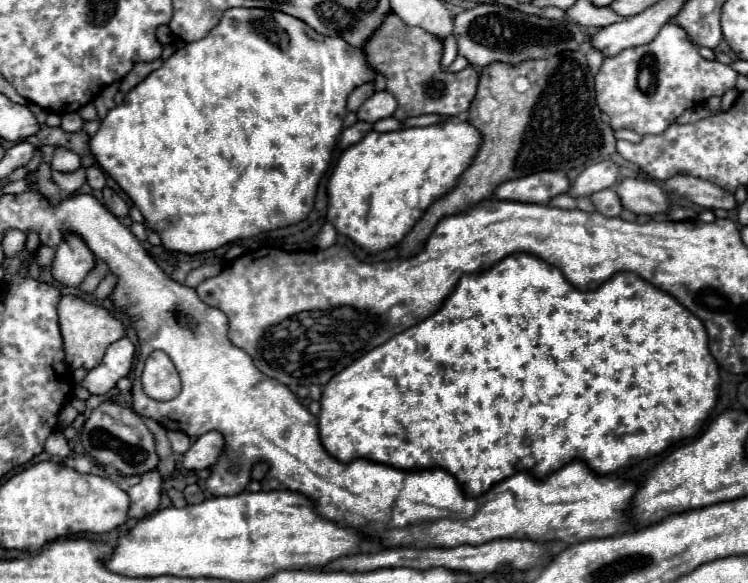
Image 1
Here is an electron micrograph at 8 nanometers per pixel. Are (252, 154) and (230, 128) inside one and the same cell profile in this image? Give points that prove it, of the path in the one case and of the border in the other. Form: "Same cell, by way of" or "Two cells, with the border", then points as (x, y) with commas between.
Same cell, by way of (247, 153), (237, 132)

